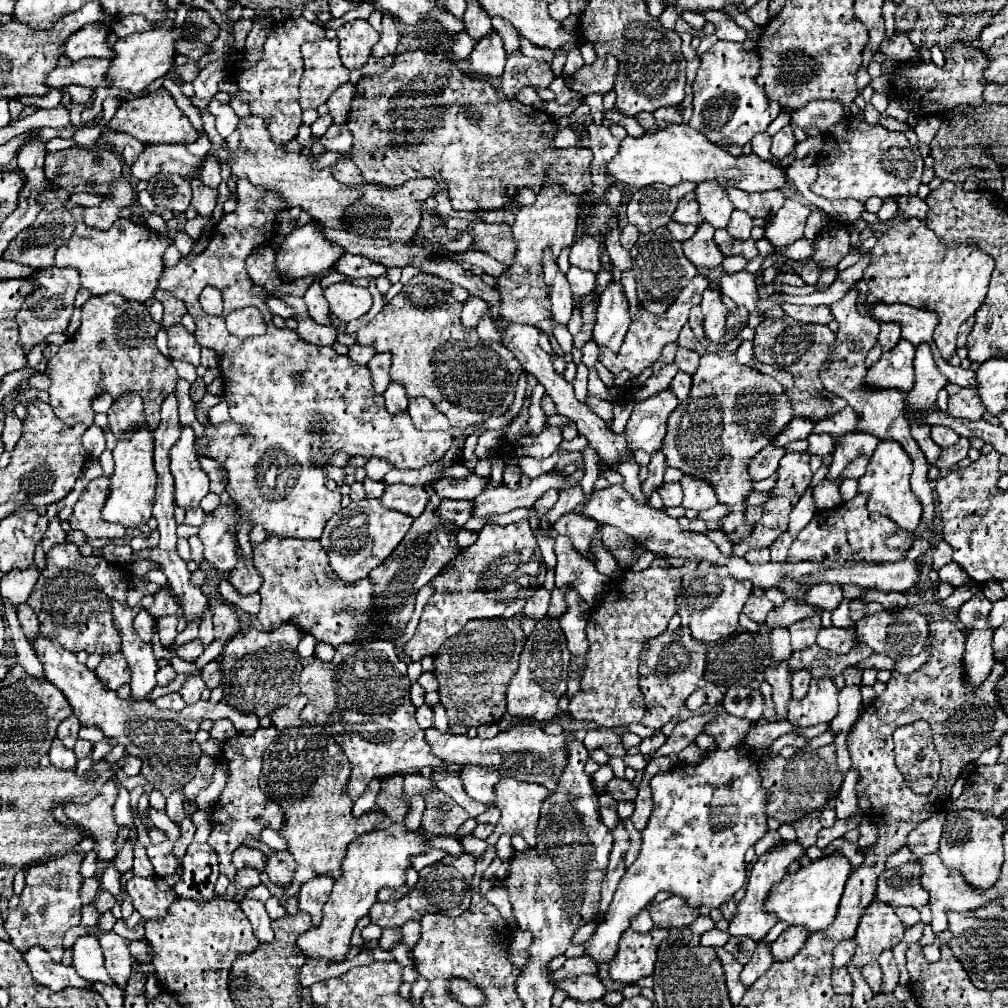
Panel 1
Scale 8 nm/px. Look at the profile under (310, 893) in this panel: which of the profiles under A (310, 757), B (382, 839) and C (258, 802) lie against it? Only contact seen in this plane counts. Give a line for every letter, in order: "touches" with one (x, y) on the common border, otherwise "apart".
A: touches (315, 877)
B: touches (324, 904)
C: apart

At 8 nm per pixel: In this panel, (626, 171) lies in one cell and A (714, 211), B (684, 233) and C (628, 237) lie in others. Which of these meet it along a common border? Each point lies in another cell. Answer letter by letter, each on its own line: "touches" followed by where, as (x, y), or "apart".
A: touches (711, 180)
B: apart
C: apart

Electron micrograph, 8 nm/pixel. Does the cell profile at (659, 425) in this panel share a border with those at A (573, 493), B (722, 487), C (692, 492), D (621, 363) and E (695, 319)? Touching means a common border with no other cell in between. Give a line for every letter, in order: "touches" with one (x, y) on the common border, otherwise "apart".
A: apart
B: touches (666, 425)
C: apart
D: apart
E: apart

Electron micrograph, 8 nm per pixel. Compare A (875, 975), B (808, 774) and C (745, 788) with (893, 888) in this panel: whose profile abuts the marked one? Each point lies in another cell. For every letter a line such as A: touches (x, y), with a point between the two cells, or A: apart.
A: apart
B: apart
C: apart

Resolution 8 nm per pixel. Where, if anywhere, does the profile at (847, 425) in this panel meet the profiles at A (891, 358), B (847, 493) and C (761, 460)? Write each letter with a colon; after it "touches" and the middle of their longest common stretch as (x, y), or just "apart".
A: apart
B: apart
C: apart

